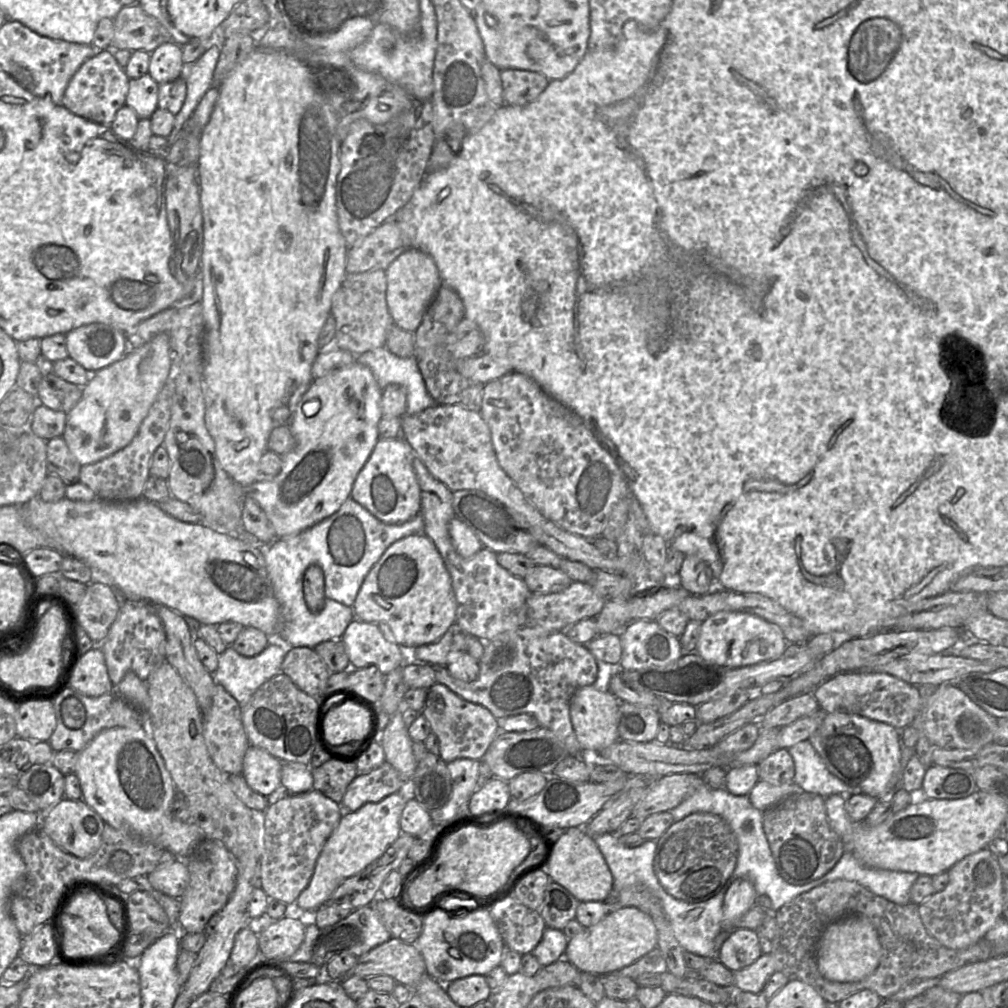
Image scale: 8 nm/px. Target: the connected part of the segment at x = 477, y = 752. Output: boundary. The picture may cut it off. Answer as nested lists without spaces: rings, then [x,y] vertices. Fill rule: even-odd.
[[[440,683],[428,689],[425,706],[420,713],[427,719],[431,732],[437,736],[439,756],[445,763],[461,758],[482,760],[499,732],[499,722],[488,709],[464,700]]]

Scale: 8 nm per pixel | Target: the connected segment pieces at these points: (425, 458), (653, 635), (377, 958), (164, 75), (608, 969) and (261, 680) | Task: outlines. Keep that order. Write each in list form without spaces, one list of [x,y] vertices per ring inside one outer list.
[[[434,405],[423,411],[401,417],[401,435],[430,473],[451,492],[478,490],[498,500],[517,513],[527,524],[536,541],[561,558],[581,562],[593,570],[622,573],[618,557],[602,555],[593,542],[561,529],[546,519],[523,495],[513,480],[500,467],[491,439],[491,432],[480,412],[460,405]]]
[[[653,620],[633,621],[621,631],[619,636],[622,646],[622,657],[619,663],[623,670],[666,666],[680,659],[685,653],[690,653],[683,650],[678,637],[666,632]]]
[[[391,938],[359,957],[347,977],[388,975],[413,991],[424,974],[427,974],[425,962],[416,944]]]
[[[175,42],[160,45],[150,53],[148,73],[158,84],[178,79],[186,72],[182,54],[182,46]]]
[[[627,906],[611,909],[597,924],[585,928],[568,941],[564,958],[580,972],[607,975],[636,962],[658,944],[652,918],[641,910]]]
[[[271,642],[261,653],[253,657],[242,656],[232,646],[228,646],[218,656],[218,667],[211,674],[216,684],[220,684],[228,691],[242,708],[265,682],[281,672],[281,665],[286,653],[287,646],[280,642]]]

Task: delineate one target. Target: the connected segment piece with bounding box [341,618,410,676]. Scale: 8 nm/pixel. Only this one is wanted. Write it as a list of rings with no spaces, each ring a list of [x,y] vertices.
[[[354,618],[341,639],[351,669],[375,666],[386,676],[394,669],[403,668],[410,659],[409,652],[384,637],[377,623]]]

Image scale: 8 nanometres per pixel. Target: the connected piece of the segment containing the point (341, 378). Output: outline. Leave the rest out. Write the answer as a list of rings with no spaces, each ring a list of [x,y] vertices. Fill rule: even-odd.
[[[357,356],[355,357],[356,361],[353,364],[334,370],[323,377],[313,379],[310,387],[301,397],[300,401],[296,405],[294,415],[288,426],[295,439],[295,447],[291,452],[285,455],[279,455],[282,463],[279,474],[270,480],[260,478],[249,486],[242,486],[243,490],[248,492],[247,496],[252,497],[266,514],[268,520],[273,525],[278,538],[293,536],[337,512],[342,504],[347,499],[351,498],[352,487],[356,477],[369,459],[374,447],[377,444],[377,441],[379,440],[378,425],[383,416],[381,410],[382,389],[379,387],[371,369],[368,366],[358,362]]]

